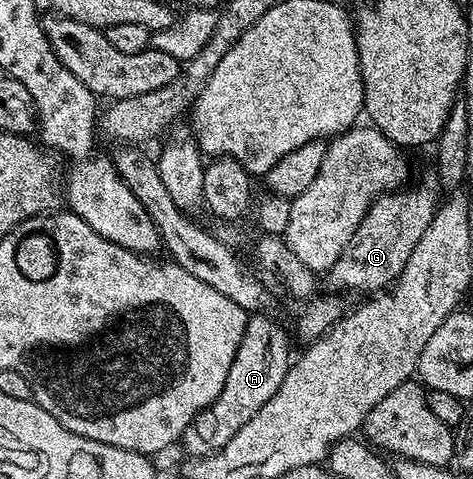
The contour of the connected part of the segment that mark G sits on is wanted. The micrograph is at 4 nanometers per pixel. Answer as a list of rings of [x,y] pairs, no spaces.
[[[423,181],[412,189],[400,187],[388,191],[367,208],[357,231],[353,231],[353,239],[349,239],[329,270],[333,288],[375,295],[398,281],[401,271],[405,271],[405,263],[409,263],[409,255],[413,255],[413,247],[417,247],[421,235],[425,235],[425,227],[435,218],[441,200],[440,194],[435,194],[436,182],[431,181]]]

